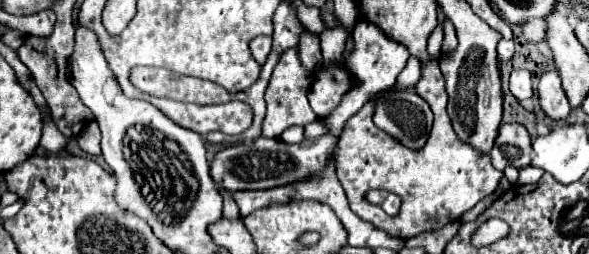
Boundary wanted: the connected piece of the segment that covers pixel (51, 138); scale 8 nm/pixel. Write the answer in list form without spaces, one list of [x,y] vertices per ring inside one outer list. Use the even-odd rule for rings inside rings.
[[[51,115],[44,119],[40,146],[46,153],[52,153],[52,151],[56,153],[56,151],[60,151],[60,149],[66,147],[66,138],[59,132]]]

